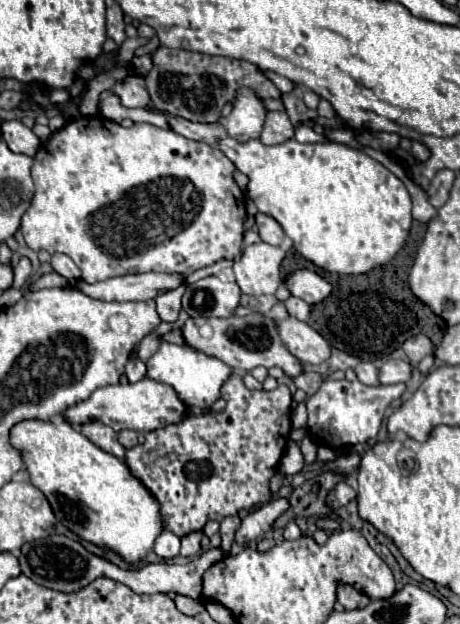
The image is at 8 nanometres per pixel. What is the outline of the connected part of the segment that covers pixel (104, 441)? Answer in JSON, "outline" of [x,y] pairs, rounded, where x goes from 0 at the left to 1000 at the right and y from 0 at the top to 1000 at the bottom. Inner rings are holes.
{"outline":[[[204,673],[204,676],[178,679],[178,683],[174,683],[174,692],[178,692],[191,705],[200,705],[213,718],[248,728],[248,731],[261,734],[261,737],[270,734],[270,724],[274,724],[274,721],[270,721],[270,715],[257,708],[252,692],[248,692],[239,683]]]}

